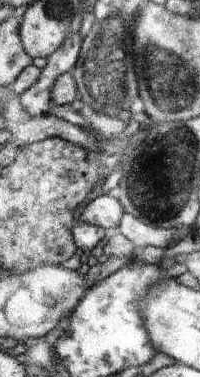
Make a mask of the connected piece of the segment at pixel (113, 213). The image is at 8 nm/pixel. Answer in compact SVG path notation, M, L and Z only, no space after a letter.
M100 195L86 204L80 220L107 230L118 226L124 213L121 203L115 197Z

